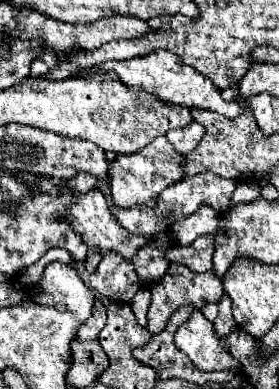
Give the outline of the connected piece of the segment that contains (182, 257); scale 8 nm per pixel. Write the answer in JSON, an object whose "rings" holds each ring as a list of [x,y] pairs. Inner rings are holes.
{"rings":[[[202,236],[192,242],[192,246],[172,246],[166,252],[168,262],[178,262],[192,272],[210,272],[214,254],[214,236]]]}

